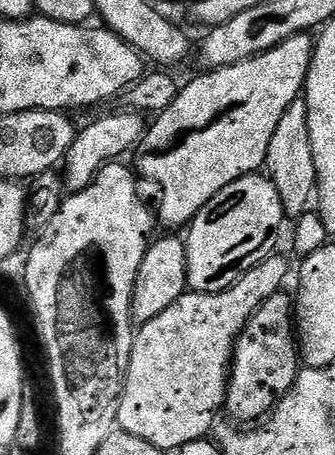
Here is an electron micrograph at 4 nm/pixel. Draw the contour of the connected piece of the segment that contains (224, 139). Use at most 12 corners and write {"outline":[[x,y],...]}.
{"outline":[[306,34],[203,71],[153,117],[136,172],[185,229],[265,165],[303,95]]}

